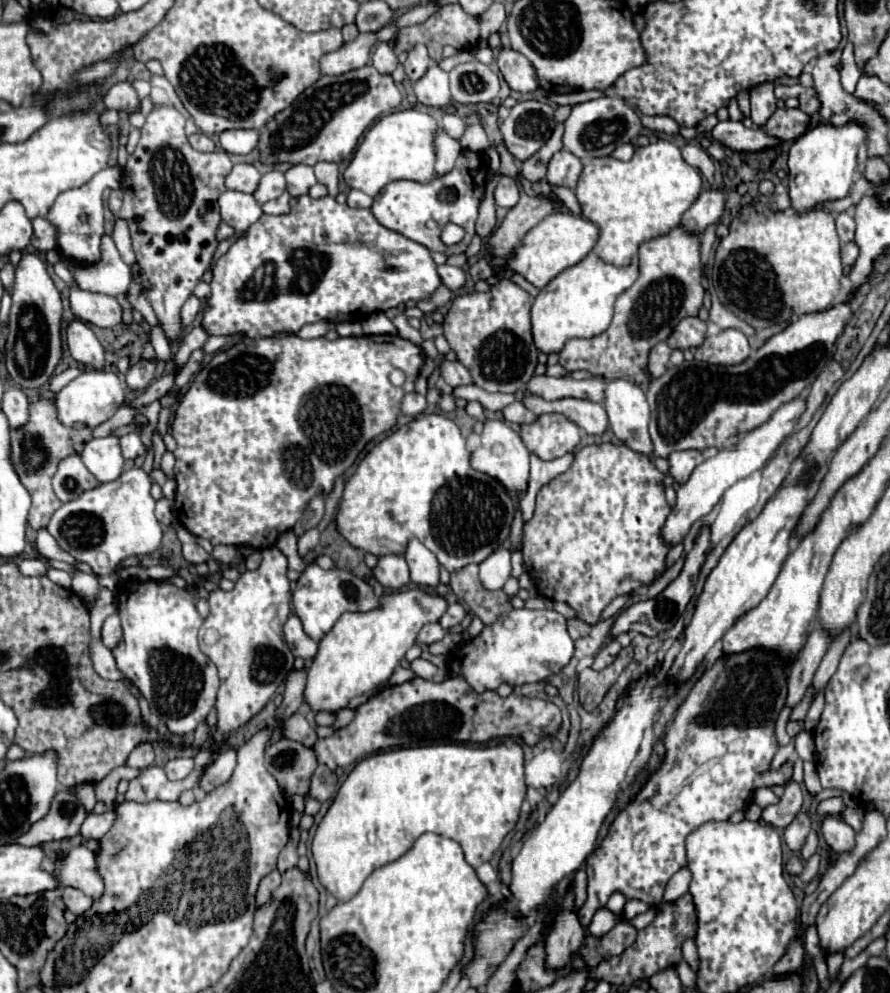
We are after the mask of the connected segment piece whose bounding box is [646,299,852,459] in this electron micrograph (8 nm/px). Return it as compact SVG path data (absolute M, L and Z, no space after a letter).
M850 299L834 305L828 311L820 313L808 313L798 317L794 323L790 323L782 333L770 337L764 347L756 351L758 359L746 359L738 365L730 367L720 367L720 365L708 365L708 363L682 363L680 367L668 367L668 371L650 381L652 387L648 387L648 403L650 403L650 433L652 433L652 445L654 445L654 457L664 457L668 459L670 453L674 451L684 451L684 449L706 449L706 447L716 447L720 449L722 443L730 441L736 437L736 433L746 433L756 427L760 427L772 413L784 405L784 401L792 401L792 397L798 397L800 393L810 387L810 383L818 377L826 361L834 353L834 343L836 337L840 335L844 321L850 317Z

